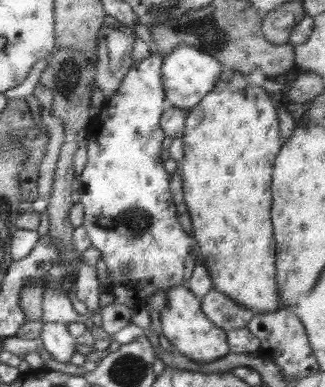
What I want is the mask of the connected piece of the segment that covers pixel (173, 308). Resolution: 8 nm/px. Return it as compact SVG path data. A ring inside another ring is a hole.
M185 285L173 288L167 294L167 303L161 313L161 334L169 339L185 357L198 363L208 363L230 352L229 333L222 327L215 326L206 315L201 313L201 299Z

